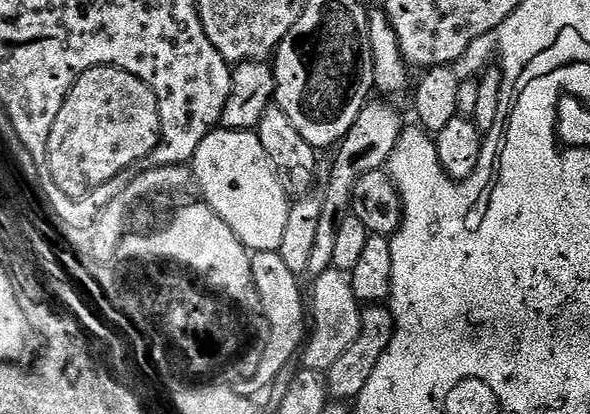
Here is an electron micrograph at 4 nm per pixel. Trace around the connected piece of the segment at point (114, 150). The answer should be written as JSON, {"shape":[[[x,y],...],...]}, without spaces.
{"shape":[[[91,67],[76,79],[54,121],[47,146],[51,176],[70,198],[82,199],[90,189],[116,178],[134,163],[147,160],[161,144],[157,95],[145,80],[121,67]]]}

